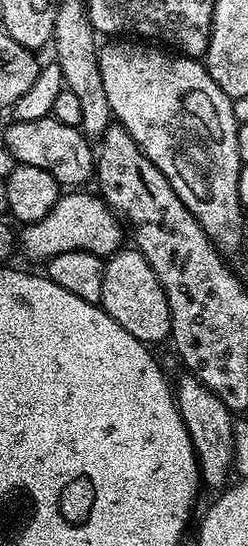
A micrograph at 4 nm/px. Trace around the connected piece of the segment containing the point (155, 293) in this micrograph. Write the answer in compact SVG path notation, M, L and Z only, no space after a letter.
M122 247L105 261L103 295L99 304L106 315L115 319L119 327L123 327L123 331L135 335L135 339L142 343L153 343L157 337L157 329L164 330L169 320L163 287L155 271L151 271L145 256L136 247Z

